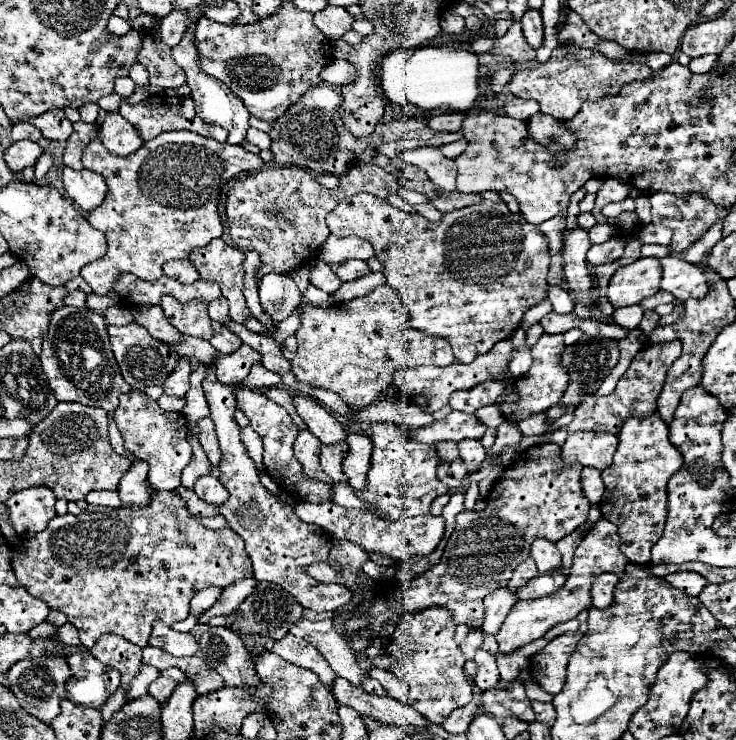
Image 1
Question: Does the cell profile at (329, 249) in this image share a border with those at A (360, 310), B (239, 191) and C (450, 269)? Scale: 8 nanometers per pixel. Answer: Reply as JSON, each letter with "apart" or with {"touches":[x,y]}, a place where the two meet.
{"A":"apart","B":{"touches":[321,244]},"C":{"touches":[356,236]}}

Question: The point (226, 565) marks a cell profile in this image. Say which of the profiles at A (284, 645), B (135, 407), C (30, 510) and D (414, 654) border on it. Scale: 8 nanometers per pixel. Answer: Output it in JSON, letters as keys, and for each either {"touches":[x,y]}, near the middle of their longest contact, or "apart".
{"A":"apart","B":{"touches":[164,490]},"C":{"touches":[41,530]},"D":"apart"}

